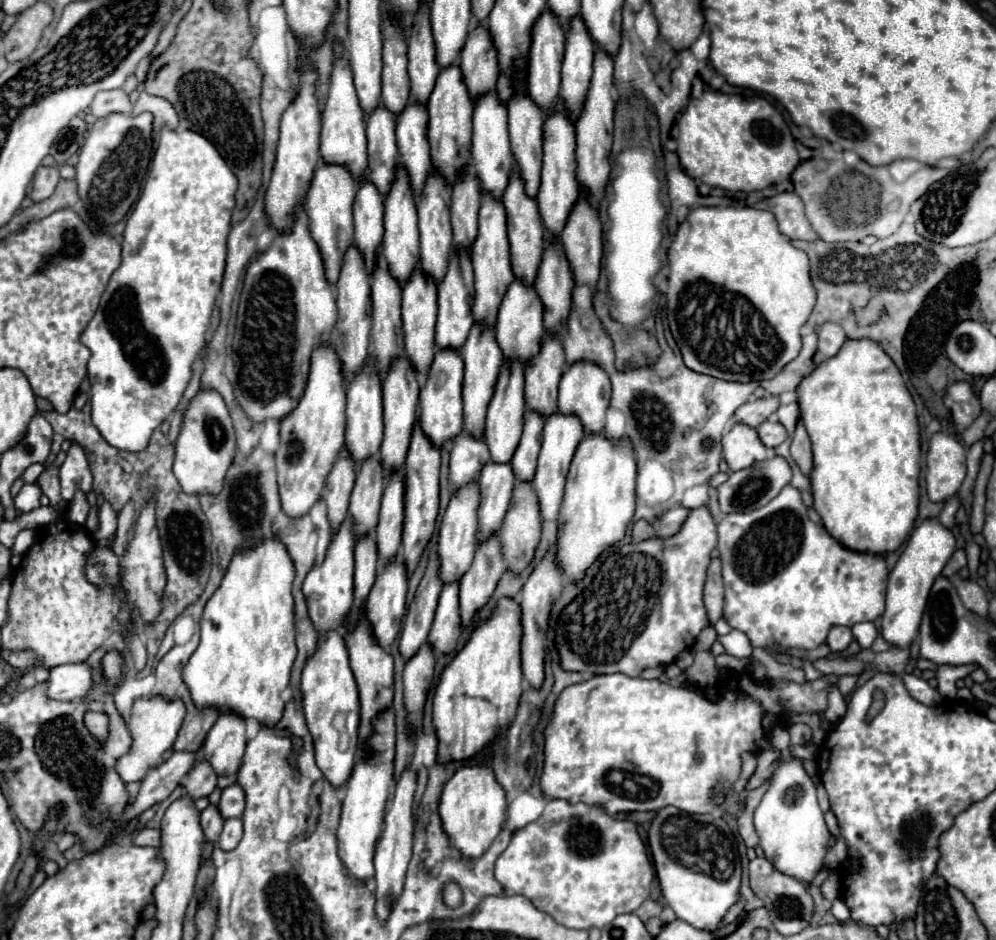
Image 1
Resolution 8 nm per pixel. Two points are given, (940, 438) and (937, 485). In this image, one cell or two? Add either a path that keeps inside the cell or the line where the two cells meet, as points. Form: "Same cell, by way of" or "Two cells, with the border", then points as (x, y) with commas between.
Same cell, by way of (930, 461)

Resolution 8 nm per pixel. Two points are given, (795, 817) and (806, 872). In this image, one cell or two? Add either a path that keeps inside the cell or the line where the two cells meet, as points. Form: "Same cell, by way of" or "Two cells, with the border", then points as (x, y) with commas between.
Same cell, by way of (792, 846)

